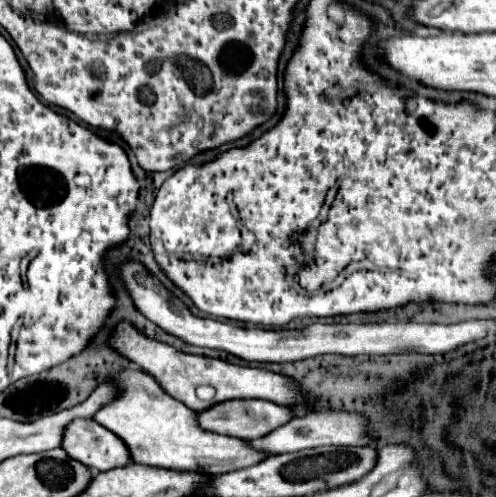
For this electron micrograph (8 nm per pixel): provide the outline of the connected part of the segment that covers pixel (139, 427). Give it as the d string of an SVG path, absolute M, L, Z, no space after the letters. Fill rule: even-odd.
M124 368L114 376L114 380L122 388L120 398L116 398L114 404L98 410L94 420L120 436L128 444L132 460L138 464L170 470L196 470L204 474L226 474L260 464L270 456L268 452L252 448L248 440L204 430L198 424L196 412L166 394L152 376L140 370Z

